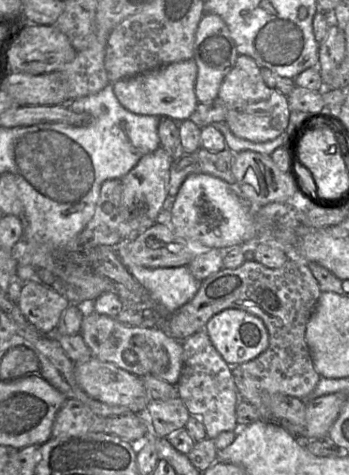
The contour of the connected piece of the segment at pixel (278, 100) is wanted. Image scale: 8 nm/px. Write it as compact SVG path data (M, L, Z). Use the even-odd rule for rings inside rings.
M238 55L234 67L219 88L218 98L227 107L224 122L239 138L263 143L277 138L287 129L291 112L287 97L265 84L260 67L249 56Z

